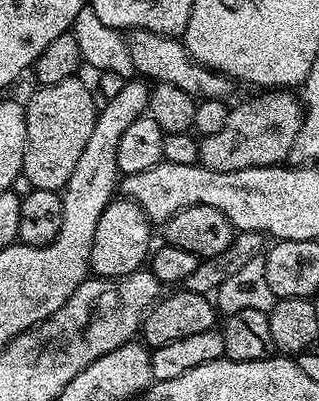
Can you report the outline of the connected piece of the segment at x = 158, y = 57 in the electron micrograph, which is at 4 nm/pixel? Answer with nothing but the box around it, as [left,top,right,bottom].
[125,26,233,100]

